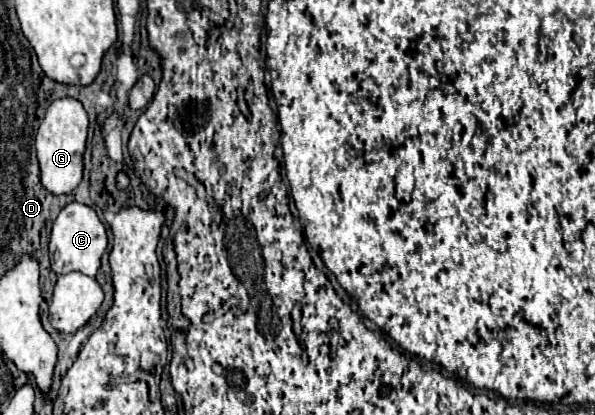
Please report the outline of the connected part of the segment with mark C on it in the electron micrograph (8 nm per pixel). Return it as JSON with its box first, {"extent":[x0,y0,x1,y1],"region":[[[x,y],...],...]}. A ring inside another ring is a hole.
{"extent":[50,201,108,277],"region":[[[74,201],[60,211],[60,215],[56,217],[56,221],[52,225],[52,235],[50,235],[52,271],[56,275],[70,273],[70,271],[80,271],[88,277],[96,277],[96,273],[100,269],[100,263],[102,263],[102,255],[106,253],[106,247],[108,247],[106,229],[104,229],[102,221],[98,219],[96,211],[88,205],[82,205],[82,203]]]}

